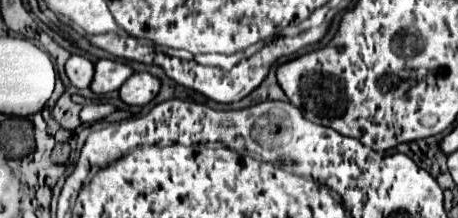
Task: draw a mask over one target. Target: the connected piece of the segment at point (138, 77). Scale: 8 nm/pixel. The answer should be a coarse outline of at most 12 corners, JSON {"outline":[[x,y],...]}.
{"outline":[[134,73],[122,87],[128,105],[146,105],[160,91],[160,79]]}

